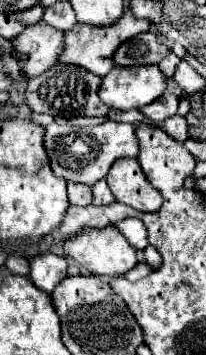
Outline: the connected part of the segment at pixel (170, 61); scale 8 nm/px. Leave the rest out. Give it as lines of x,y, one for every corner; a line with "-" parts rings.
168,55
158,67
160,67
160,71
162,71
166,77
174,77
174,71
176,71
178,63
180,63
180,57
176,57
176,55

